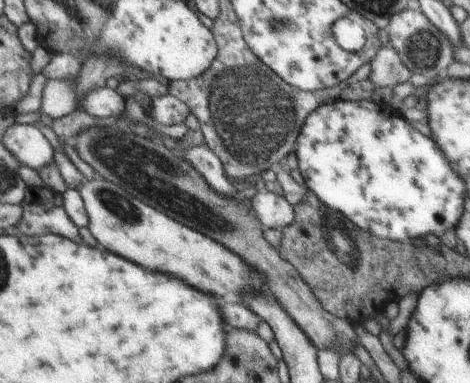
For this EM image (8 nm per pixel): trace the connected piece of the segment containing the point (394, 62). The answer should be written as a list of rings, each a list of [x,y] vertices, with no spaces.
[[[383,46],[382,50],[370,62],[371,73],[369,81],[376,87],[394,88],[395,85],[410,81],[413,75],[410,69],[402,63],[398,51],[394,47]]]

